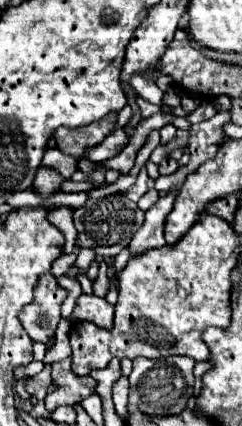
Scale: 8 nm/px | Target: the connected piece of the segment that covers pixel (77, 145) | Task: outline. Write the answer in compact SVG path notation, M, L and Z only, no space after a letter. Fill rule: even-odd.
M111 112L109 116L101 118L99 122L89 124L85 128L75 128L75 130L71 130L71 128L55 128L53 138L57 142L57 148L63 154L79 158L79 156L85 156L85 152L89 148L101 144L103 138L113 132L115 122L117 122L117 114Z

